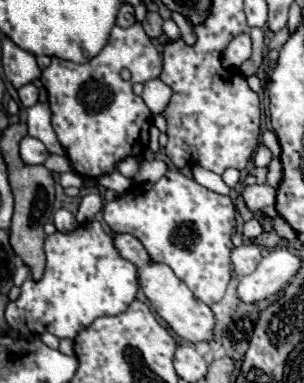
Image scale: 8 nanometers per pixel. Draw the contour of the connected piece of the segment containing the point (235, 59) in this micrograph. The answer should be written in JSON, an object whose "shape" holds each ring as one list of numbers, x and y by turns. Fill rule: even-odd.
{"shape":[[238,34,230,44,228,48,224,50,224,56,222,56,222,62,226,64,226,68,240,68,248,58,250,58,250,52,252,52,252,46,250,46,250,34]]}

